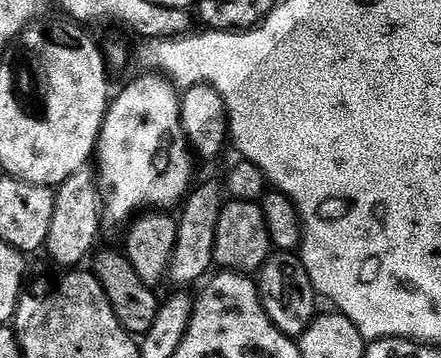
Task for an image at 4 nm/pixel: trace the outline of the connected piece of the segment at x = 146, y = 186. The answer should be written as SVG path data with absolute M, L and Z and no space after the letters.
M149 73L134 81L130 86L126 87L120 95L111 99L108 115L104 118L104 123L100 129L100 138L96 142L95 161L100 161L100 170L98 169L98 185L102 191L102 222L105 227L121 226L127 227L141 212L147 211L149 208L172 208L168 206L179 207L181 203L187 199L190 191L193 189L192 182L192 158L194 159L194 151L188 144L188 137L184 131L184 125L180 119L181 95L178 93L177 87L173 86L169 79L155 73Z

